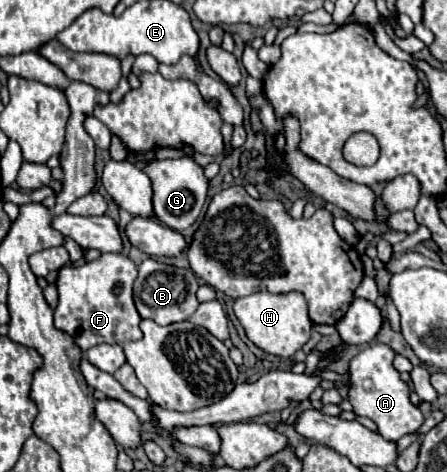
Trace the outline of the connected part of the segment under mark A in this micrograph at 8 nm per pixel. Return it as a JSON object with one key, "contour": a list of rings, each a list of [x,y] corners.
{"contour":[[[385,343],[367,345],[361,353],[357,353],[349,361],[347,369],[351,381],[347,399],[353,405],[353,411],[357,415],[369,417],[385,439],[397,441],[407,433],[419,431],[419,427],[423,425],[423,413],[409,401],[409,385],[399,377],[399,371],[393,367],[395,355],[397,353]]]}

